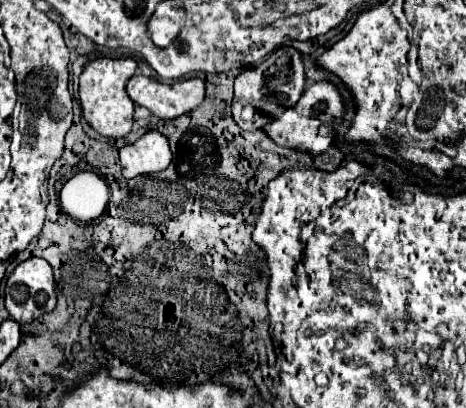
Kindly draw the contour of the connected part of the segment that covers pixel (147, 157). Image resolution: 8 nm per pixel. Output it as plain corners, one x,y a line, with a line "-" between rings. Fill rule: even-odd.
150,130
134,144
126,144
120,148
120,164
122,176
126,180
166,170
172,162
172,152
164,134

